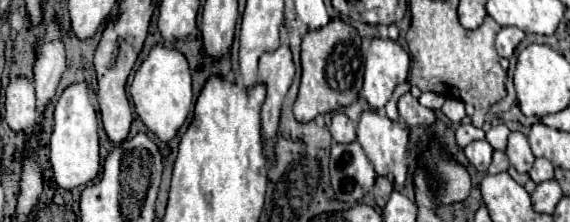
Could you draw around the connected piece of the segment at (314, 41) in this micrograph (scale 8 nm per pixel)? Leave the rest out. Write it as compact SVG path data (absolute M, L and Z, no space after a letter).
M336 18L330 20L324 28L308 32L302 40L302 80L294 104L294 116L298 122L306 124L312 122L318 114L336 112L344 106L350 106L362 90L362 76L362 38L358 36L356 28Z

